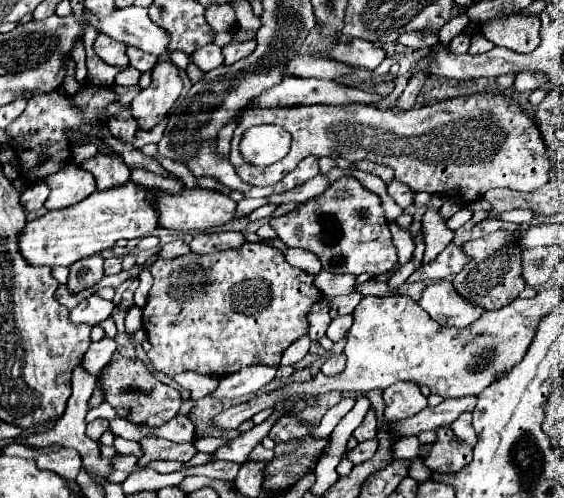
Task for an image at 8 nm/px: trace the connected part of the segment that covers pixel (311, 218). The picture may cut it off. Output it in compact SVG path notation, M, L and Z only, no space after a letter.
M349 175L333 181L317 201L307 201L297 211L271 219L271 227L285 245L315 253L323 269L331 273L381 275L391 271L397 263L397 249L391 241L381 199Z

